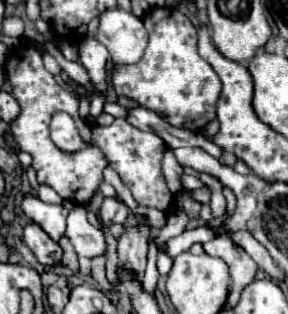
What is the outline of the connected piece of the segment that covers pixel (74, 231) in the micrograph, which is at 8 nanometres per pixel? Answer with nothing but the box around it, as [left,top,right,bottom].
[65,205,107,259]

